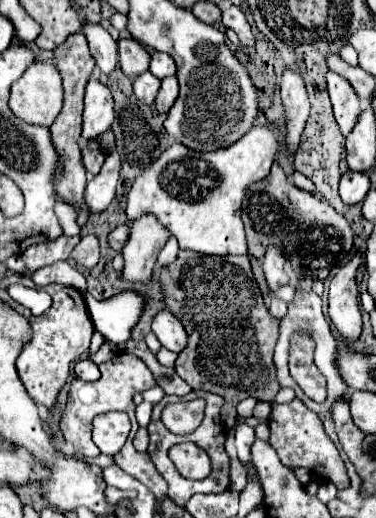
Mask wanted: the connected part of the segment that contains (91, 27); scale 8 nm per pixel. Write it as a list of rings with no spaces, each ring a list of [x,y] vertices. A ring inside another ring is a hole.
[[[87,23],[83,33],[89,41],[89,49],[97,61],[97,67],[103,75],[111,75],[117,69],[117,43],[99,23]]]

